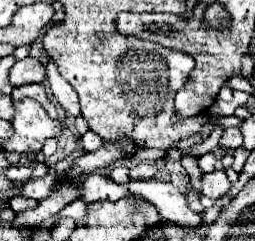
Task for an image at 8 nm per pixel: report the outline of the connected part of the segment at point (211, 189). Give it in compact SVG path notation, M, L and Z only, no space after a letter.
M211 171L211 173L203 173L201 177L201 193L205 197L211 199L219 199L229 191L229 179L225 175L225 171Z

